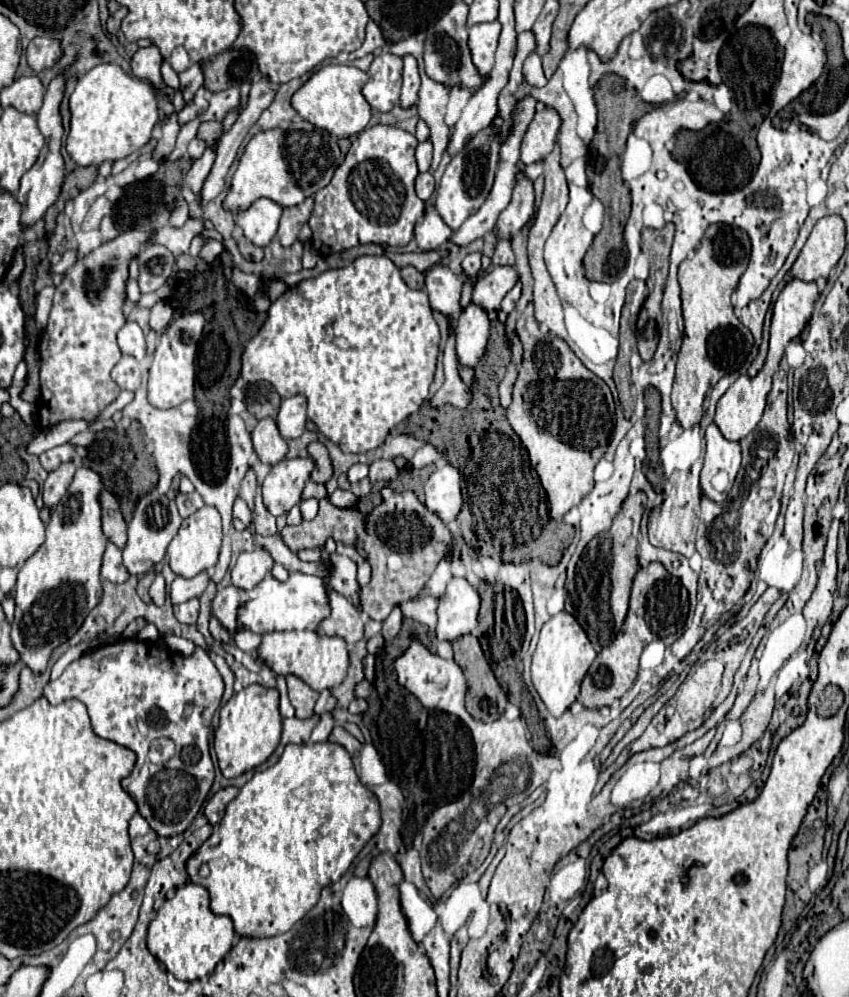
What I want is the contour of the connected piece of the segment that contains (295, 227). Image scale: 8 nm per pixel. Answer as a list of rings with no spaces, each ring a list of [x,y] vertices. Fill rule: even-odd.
[[[307,197],[303,203],[295,207],[283,209],[283,217],[277,229],[277,241],[283,247],[291,247],[295,241],[299,241],[299,229],[307,223],[311,211],[313,211],[313,197]]]

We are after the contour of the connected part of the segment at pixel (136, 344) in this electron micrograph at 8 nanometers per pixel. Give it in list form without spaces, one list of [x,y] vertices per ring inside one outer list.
[[[127,321],[121,331],[117,333],[117,343],[123,355],[131,355],[135,359],[143,359],[147,353],[147,345],[145,345],[145,335],[141,331],[141,327],[133,321]]]

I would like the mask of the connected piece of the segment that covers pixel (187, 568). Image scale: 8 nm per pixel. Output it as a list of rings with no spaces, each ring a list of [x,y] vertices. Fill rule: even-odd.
[[[205,505],[203,509],[195,511],[187,519],[183,519],[183,525],[179,527],[179,533],[173,537],[173,541],[167,547],[167,561],[173,569],[173,573],[181,577],[195,577],[201,571],[213,569],[217,563],[217,555],[221,549],[221,517],[219,511],[211,505]]]

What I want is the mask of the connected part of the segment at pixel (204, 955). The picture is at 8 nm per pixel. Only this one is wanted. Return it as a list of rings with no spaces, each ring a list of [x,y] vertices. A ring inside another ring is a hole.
[[[185,883],[157,911],[147,931],[149,951],[181,981],[197,981],[213,973],[215,965],[229,953],[233,945],[233,923],[225,915],[213,915],[209,909],[209,893],[201,885]]]

